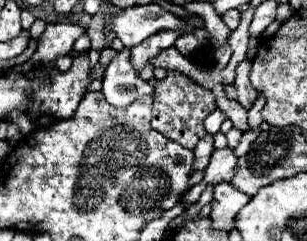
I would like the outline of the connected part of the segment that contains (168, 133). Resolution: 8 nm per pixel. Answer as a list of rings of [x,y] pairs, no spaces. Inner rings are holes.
[[[169,71],[163,81],[155,85],[155,103],[153,103],[153,119],[151,127],[171,141],[177,141],[181,147],[193,149],[201,137],[205,137],[203,119],[215,111],[215,97],[211,91],[203,89],[201,85],[195,85],[187,75],[179,71]]]

